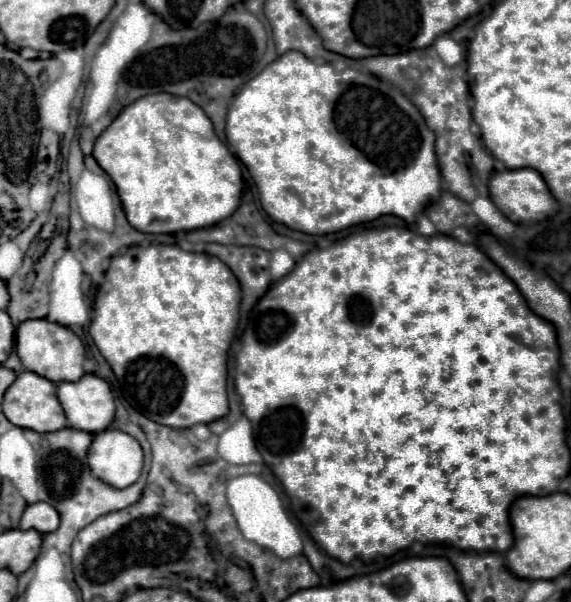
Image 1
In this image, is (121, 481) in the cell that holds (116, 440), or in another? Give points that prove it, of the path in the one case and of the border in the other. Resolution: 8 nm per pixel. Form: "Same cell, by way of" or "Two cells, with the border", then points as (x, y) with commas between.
Same cell, by way of (116, 461)

